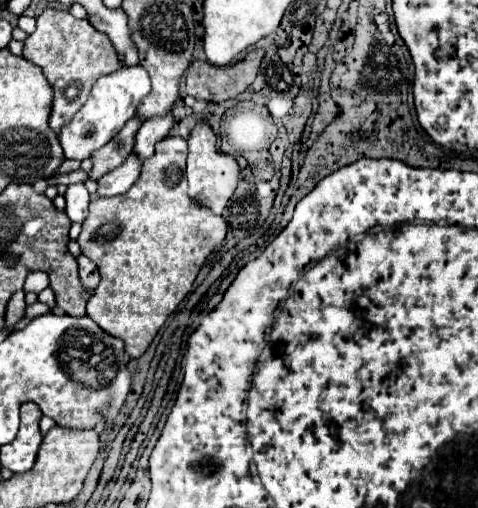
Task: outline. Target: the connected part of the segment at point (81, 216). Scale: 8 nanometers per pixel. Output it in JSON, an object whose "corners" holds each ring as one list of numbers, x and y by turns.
{"corners":[[83,182,79,184,71,184,67,188,67,194,65,194,65,200,67,200,67,216,71,222,83,222,87,216,89,216,89,192,87,188,83,186]]}

